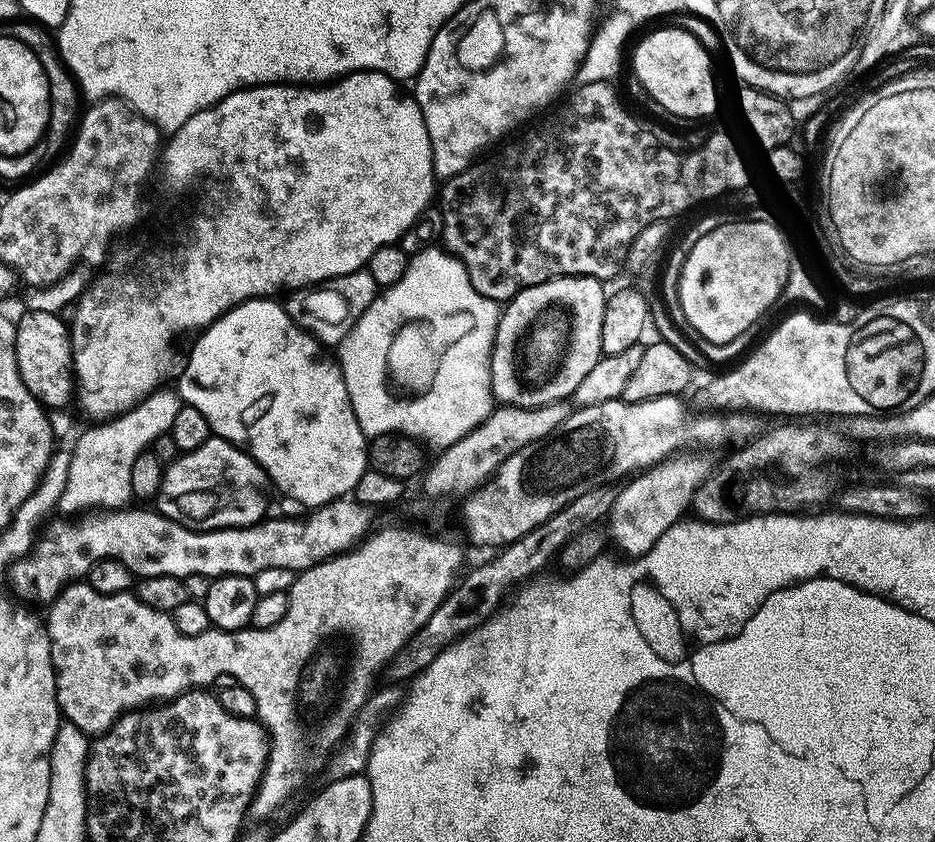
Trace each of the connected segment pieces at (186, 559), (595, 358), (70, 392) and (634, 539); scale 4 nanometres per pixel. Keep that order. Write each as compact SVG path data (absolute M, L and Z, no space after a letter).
M341 498L313 507L309 511L312 513L301 520L265 518L260 523L245 528L216 528L213 532L197 532L195 528L188 528L166 518L159 510L147 512L144 509L147 507L134 507L90 514L79 519L82 521L78 524L64 522L68 524L58 525L53 536L48 536L45 540L39 539L27 556L12 565L11 591L29 605L47 606L67 584L83 581L94 562L106 558L122 562L136 578L183 578L190 574L202 574L209 578L254 577L262 570L279 568L299 574L323 560L349 551L369 535L373 527L373 513L367 504L360 504L355 498Z
M557 276L554 280L547 280L538 286L524 288L518 295L512 297L503 305L500 313L500 322L496 327L494 342L492 343L492 395L501 405L509 408L541 408L547 404L558 404L567 401L574 390L578 390L578 382L594 370L594 366L600 361L602 355L602 314L604 313L604 301L606 299L605 285L592 276Z
M55 311L28 312L16 320L16 357L18 374L26 382L26 390L34 394L45 409L67 409L74 400L74 365L70 328Z
M669 458L663 464L633 475L623 485L625 488L617 491L614 506L606 517L606 532L611 543L613 540L628 555L625 557L646 554L656 545L658 538L670 530L670 526L681 523L683 516L680 515L689 511L692 496L702 479L702 471L692 460L676 459L680 458Z

